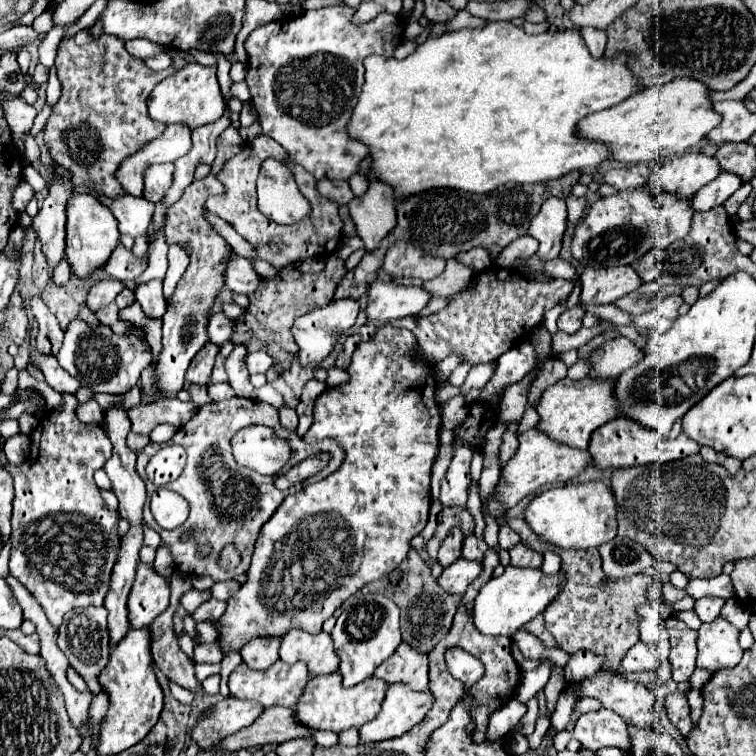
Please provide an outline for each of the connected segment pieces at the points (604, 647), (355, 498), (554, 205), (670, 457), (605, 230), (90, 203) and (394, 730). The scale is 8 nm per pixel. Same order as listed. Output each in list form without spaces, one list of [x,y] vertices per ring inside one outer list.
[[[598,549],[588,551],[556,551],[562,559],[562,573],[566,579],[562,581],[560,593],[554,597],[554,601],[546,607],[544,619],[546,629],[554,635],[558,641],[558,647],[564,649],[568,655],[574,655],[578,651],[592,651],[594,655],[604,657],[606,671],[618,673],[622,679],[642,683],[646,687],[652,687],[656,681],[656,673],[652,671],[640,671],[630,673],[622,669],[622,657],[626,651],[638,641],[638,623],[636,623],[636,609],[644,605],[646,589],[654,581],[652,577],[644,575],[632,575],[626,579],[616,579],[608,583],[602,571],[602,561]]]
[[[390,326],[390,343],[379,343],[380,337],[384,335],[384,329],[380,329],[380,335],[376,335],[374,341],[368,341],[368,343],[360,343],[360,351],[356,351],[356,359],[352,361],[352,367],[348,367],[348,373],[350,373],[350,383],[346,385],[340,385],[340,387],[334,387],[334,389],[328,389],[324,395],[320,395],[316,399],[316,407],[314,407],[314,423],[312,427],[308,429],[304,441],[306,443],[316,443],[316,441],[322,441],[326,437],[332,437],[338,441],[338,445],[344,449],[344,461],[340,465],[338,471],[334,471],[332,475],[328,475],[326,479],[314,483],[314,485],[308,485],[304,487],[300,493],[296,495],[290,495],[282,505],[280,505],[280,511],[276,511],[276,517],[272,517],[260,531],[260,539],[256,541],[256,549],[254,549],[254,555],[252,555],[252,565],[248,569],[248,581],[240,587],[240,591],[228,601],[228,607],[224,611],[224,615],[214,623],[216,631],[218,631],[218,643],[220,643],[220,649],[222,653],[232,653],[232,651],[240,651],[248,641],[256,639],[256,637],[284,637],[290,629],[304,629],[312,635],[320,633],[322,631],[322,623],[334,615],[334,611],[350,597],[354,595],[358,589],[362,589],[366,583],[370,581],[376,581],[376,579],[382,579],[386,577],[388,573],[392,573],[400,563],[402,559],[408,555],[410,551],[410,539],[414,535],[418,535],[426,521],[428,521],[428,511],[430,511],[430,473],[432,473],[432,465],[434,465],[434,459],[438,455],[438,435],[440,435],[440,425],[442,425],[442,417],[440,417],[440,411],[438,411],[438,403],[436,403],[436,379],[434,379],[433,367],[430,364],[426,364],[420,361],[416,357],[412,357],[412,352],[418,350],[418,344],[414,335],[407,329],[394,328]]]
[[[550,197],[542,203],[542,209],[530,222],[528,234],[538,240],[539,249],[536,256],[543,260],[558,257],[568,214],[566,213],[566,199]]]
[[[612,419],[598,427],[590,437],[588,453],[592,457],[592,465],[606,471],[606,469],[620,469],[620,467],[634,467],[634,465],[650,465],[650,463],[668,463],[676,459],[684,459],[700,451],[700,445],[680,433],[674,441],[656,435],[656,431],[648,431],[644,427],[636,427],[636,423],[628,423],[628,419]]]
[[[638,187],[632,191],[620,191],[612,197],[602,197],[576,225],[572,235],[572,257],[592,269],[632,265],[652,247],[664,249],[688,235],[692,215],[690,201],[680,201],[676,195],[666,195],[666,191],[660,191],[656,197],[648,193],[646,187]]]
[[[76,193],[68,201],[66,233],[68,233],[66,235],[66,259],[70,263],[72,273],[78,279],[88,279],[98,269],[102,269],[106,265],[106,261],[110,259],[114,247],[118,245],[118,239],[120,239],[116,219],[108,211],[108,207],[98,203],[92,195],[84,195],[84,193]]]
[[[388,687],[380,713],[360,727],[360,743],[396,739],[424,719],[432,707],[432,695],[408,691],[408,687]]]

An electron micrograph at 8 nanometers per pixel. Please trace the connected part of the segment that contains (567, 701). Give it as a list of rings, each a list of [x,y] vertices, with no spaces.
[[[570,691],[560,693],[556,711],[554,711],[554,715],[552,715],[552,727],[554,727],[554,729],[558,729],[558,731],[566,729],[566,725],[570,723],[570,713],[572,713],[574,703],[576,703],[576,697],[574,697]]]

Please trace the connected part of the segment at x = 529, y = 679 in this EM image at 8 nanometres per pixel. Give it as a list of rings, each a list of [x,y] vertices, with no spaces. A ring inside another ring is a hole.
[[[542,657],[540,659],[540,665],[532,671],[524,671],[522,673],[522,679],[518,683],[518,689],[516,689],[516,695],[514,699],[522,705],[526,705],[550,679],[550,673],[552,673],[552,667],[550,667],[550,659]]]

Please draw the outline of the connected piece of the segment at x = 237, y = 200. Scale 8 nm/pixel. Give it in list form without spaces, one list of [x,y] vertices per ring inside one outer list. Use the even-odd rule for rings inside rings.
[[[260,135],[254,141],[246,143],[238,155],[226,159],[224,167],[218,173],[218,181],[224,185],[224,193],[210,197],[206,207],[218,217],[222,217],[224,221],[228,221],[256,249],[258,259],[264,259],[278,269],[288,263],[306,259],[306,257],[324,257],[326,249],[328,249],[328,255],[332,255],[340,243],[340,231],[342,231],[342,221],[338,217],[338,205],[330,199],[324,199],[316,191],[316,179],[306,169],[291,162],[287,164],[294,175],[298,189],[312,203],[312,215],[308,219],[302,219],[296,225],[278,225],[278,223],[272,223],[268,217],[264,217],[258,211],[256,177],[260,173],[260,165],[264,157],[276,157],[277,160],[282,161],[287,160],[288,154],[282,145],[272,141],[268,135]]]

